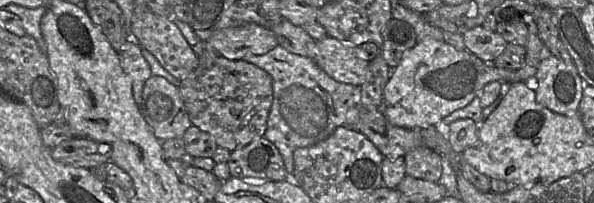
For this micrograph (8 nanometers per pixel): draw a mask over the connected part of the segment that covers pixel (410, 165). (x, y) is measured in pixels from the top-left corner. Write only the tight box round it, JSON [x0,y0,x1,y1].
[404,146,442,182]

